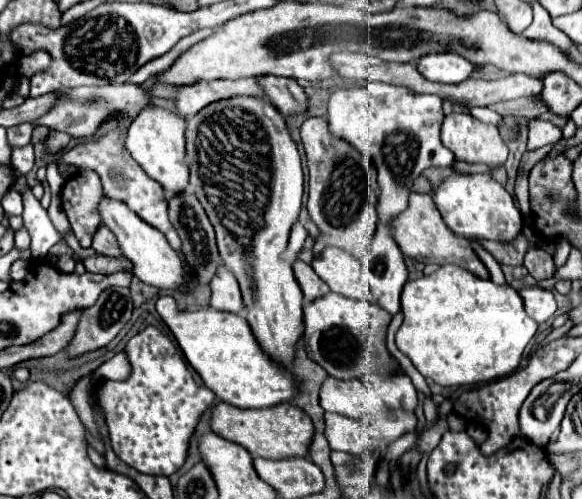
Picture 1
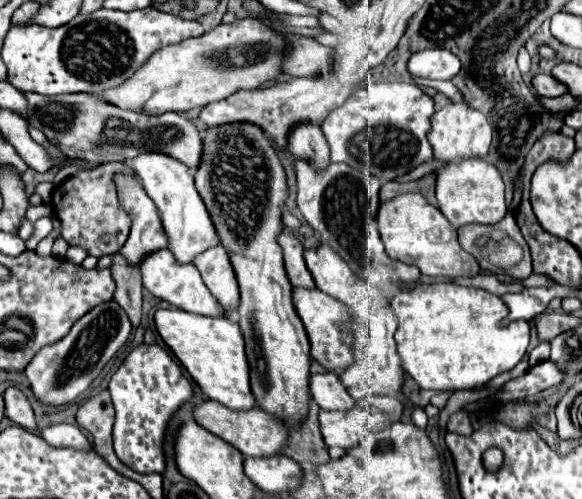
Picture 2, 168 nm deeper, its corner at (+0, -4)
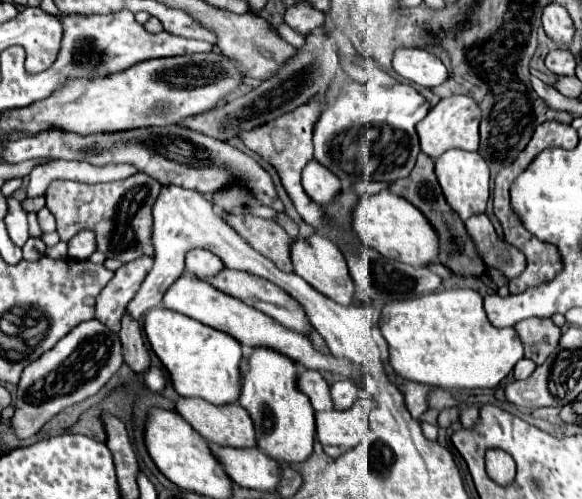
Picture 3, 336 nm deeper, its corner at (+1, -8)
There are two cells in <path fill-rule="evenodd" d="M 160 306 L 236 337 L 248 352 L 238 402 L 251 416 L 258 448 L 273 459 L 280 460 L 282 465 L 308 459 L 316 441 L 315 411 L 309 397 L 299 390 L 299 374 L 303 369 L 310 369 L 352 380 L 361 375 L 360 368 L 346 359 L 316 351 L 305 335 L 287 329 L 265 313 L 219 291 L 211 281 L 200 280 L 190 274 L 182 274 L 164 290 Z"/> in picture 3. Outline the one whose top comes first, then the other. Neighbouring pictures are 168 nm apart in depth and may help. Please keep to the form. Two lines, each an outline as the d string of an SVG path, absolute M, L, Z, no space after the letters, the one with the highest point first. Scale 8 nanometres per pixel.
M184 273L167 290L164 290L160 306L236 337L245 350L256 346L272 347L280 353L291 357L298 365L302 365L303 369L331 372L348 380L357 379L361 375L358 366L353 365L346 359L335 358L333 355L316 351L310 339L305 335L287 329L287 327L280 325L278 321L265 315L265 313L244 304L243 301L228 295L228 293L219 291L219 289L213 287L211 281L200 280L198 277Z
M272 347L248 348L248 362L243 367L239 404L254 423L257 446L280 464L300 463L311 456L316 423L309 397L299 390L298 378L303 368L291 357Z

